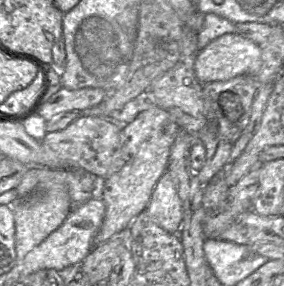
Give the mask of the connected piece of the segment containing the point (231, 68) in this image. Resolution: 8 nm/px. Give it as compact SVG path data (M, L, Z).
M235 33L224 34L199 51L195 75L204 85L240 75L256 77L262 66L261 46Z

